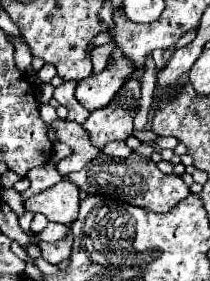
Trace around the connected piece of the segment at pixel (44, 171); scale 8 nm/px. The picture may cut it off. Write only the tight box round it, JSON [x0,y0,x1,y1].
[22,161,62,201]

